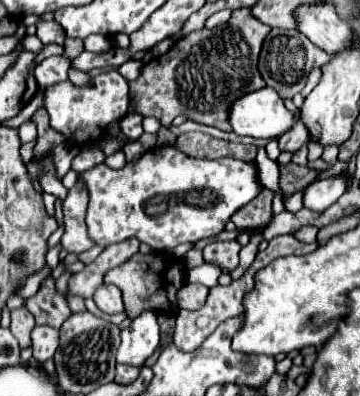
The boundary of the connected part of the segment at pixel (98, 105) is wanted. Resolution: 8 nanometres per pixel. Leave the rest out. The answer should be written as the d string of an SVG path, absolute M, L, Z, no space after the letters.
M108 70L94 76L88 86L76 86L70 80L64 80L64 84L52 84L52 88L46 88L44 108L50 114L52 128L66 134L70 144L80 144L94 136L100 138L108 124L126 116L128 82L116 70Z

